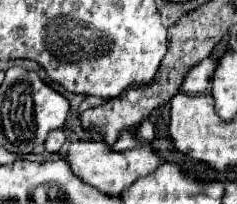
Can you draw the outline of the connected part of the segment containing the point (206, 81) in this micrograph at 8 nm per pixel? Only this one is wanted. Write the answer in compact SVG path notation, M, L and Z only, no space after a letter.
M214 56L204 58L200 64L196 64L188 72L188 76L184 78L184 84L182 84L180 90L186 92L186 94L192 94L192 96L202 94L210 86L210 80L212 80L212 74L216 70L216 64L218 64L218 58L214 58Z

